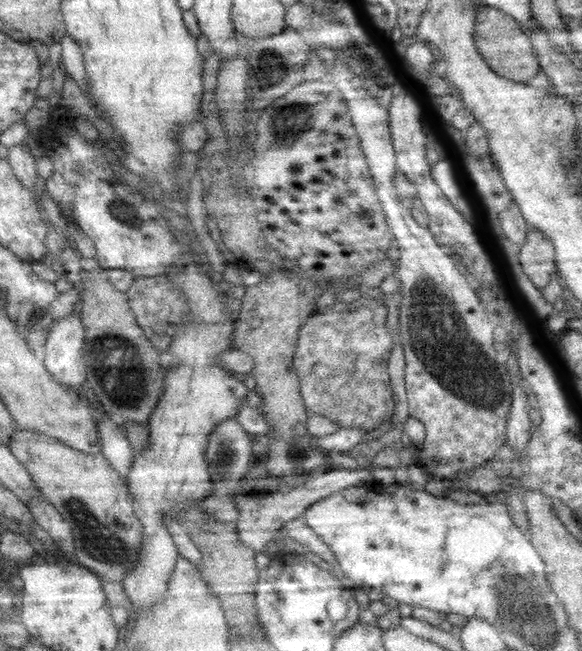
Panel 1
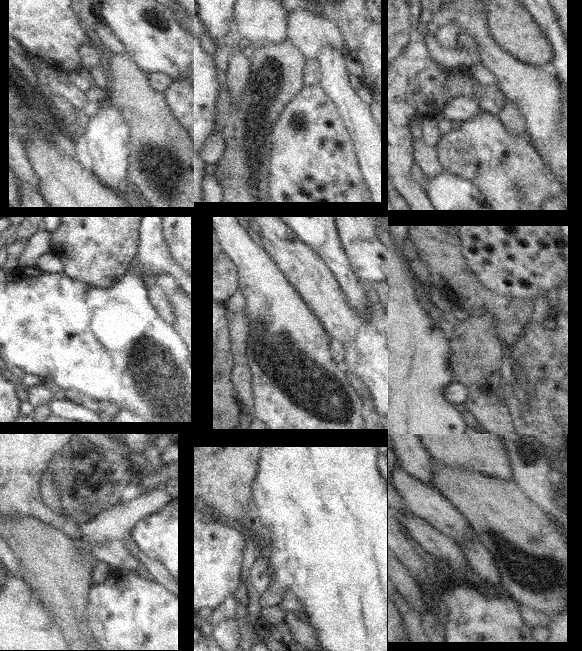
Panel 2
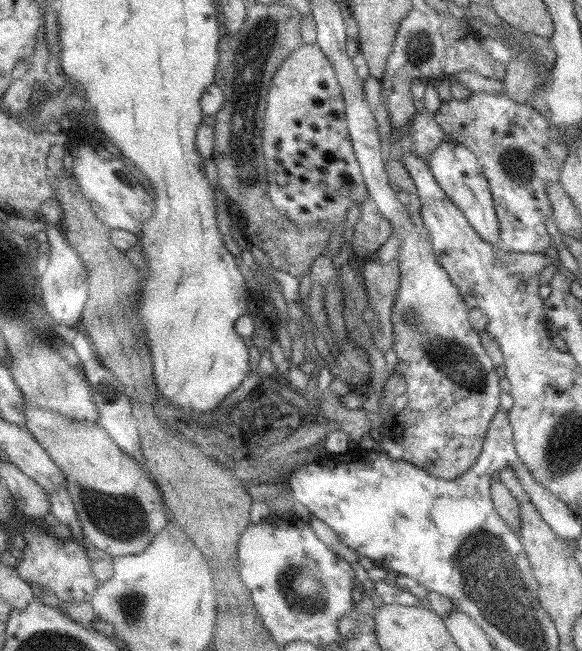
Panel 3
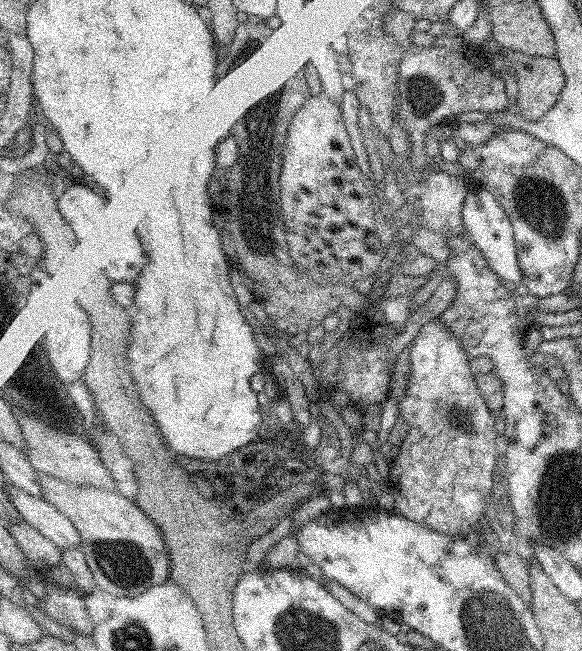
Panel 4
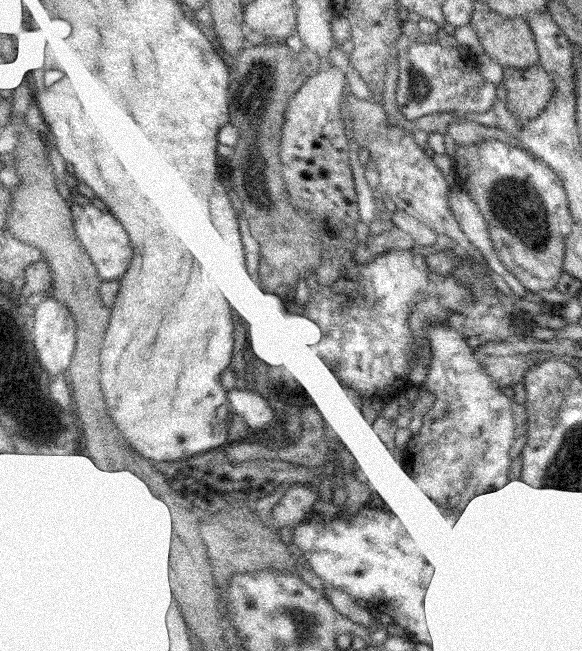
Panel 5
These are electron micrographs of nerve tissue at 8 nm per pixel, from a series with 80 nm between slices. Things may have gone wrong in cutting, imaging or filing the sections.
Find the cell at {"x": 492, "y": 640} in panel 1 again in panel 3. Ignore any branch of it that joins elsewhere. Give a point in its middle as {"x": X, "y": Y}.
{"x": 471, "y": 640}

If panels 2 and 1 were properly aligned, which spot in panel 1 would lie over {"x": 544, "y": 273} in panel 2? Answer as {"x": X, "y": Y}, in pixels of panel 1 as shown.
{"x": 353, "y": 241}

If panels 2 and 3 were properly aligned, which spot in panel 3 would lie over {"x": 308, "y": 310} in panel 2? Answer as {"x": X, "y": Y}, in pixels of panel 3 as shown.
{"x": 451, "y": 275}

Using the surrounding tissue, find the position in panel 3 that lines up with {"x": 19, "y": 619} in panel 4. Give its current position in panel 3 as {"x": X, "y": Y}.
{"x": 10, "y": 579}

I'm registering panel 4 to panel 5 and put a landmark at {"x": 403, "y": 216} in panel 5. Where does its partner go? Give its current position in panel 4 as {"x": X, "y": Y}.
{"x": 425, "y": 241}

